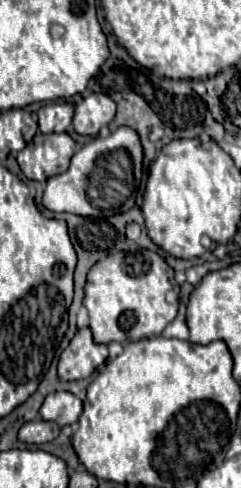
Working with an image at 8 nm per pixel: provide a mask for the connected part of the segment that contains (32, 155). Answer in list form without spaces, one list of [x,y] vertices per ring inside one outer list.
[[[36,133],[17,155],[23,174],[30,180],[43,181],[64,173],[76,153],[76,143],[68,133]]]

